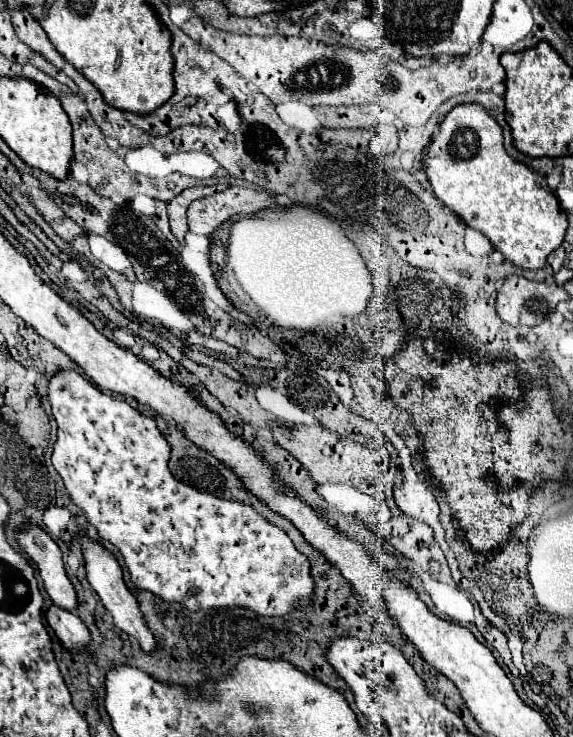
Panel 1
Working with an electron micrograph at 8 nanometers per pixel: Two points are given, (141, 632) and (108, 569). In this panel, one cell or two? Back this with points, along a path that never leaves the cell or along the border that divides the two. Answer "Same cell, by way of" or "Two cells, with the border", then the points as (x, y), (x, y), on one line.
Same cell, by way of (128, 601)

